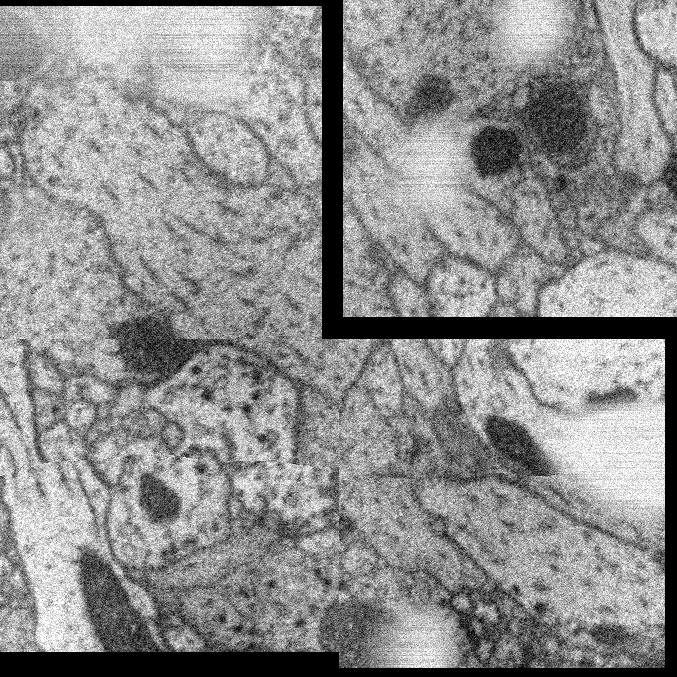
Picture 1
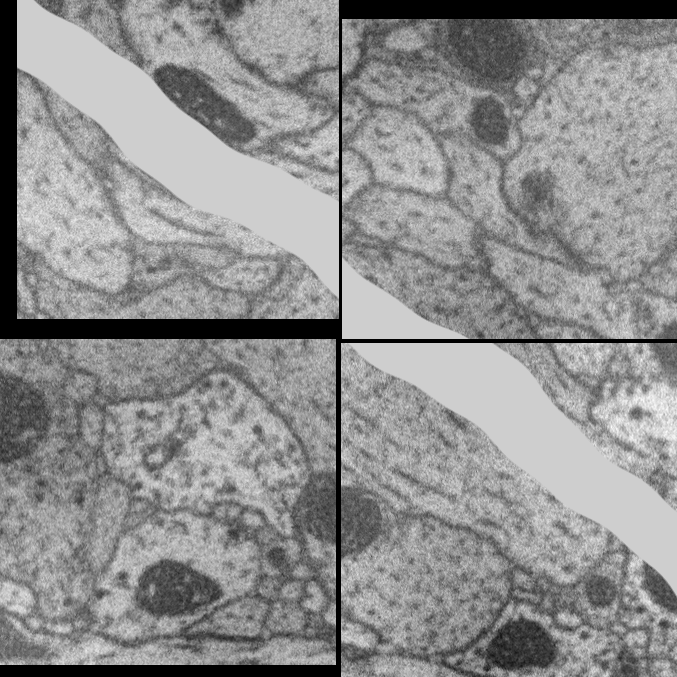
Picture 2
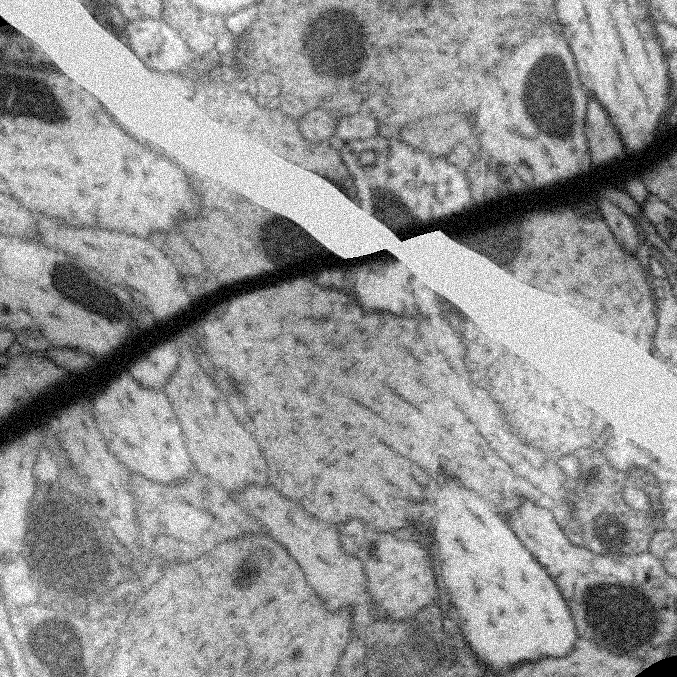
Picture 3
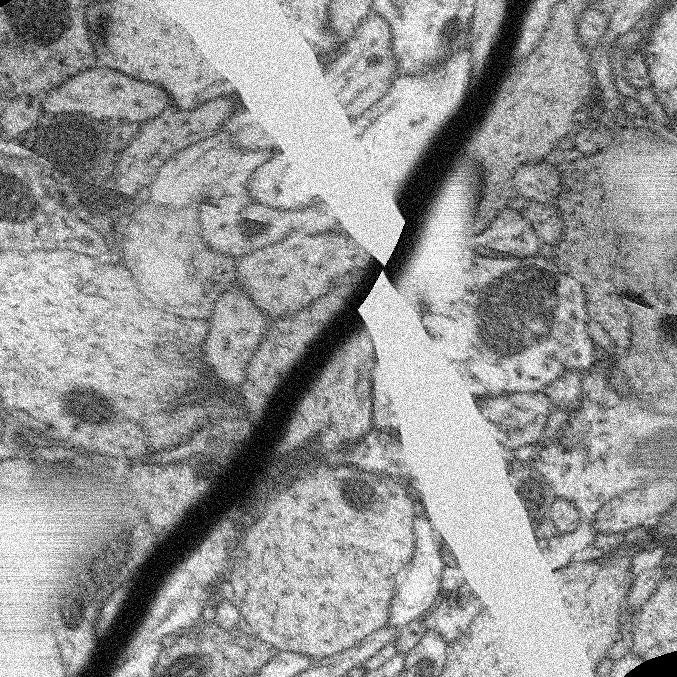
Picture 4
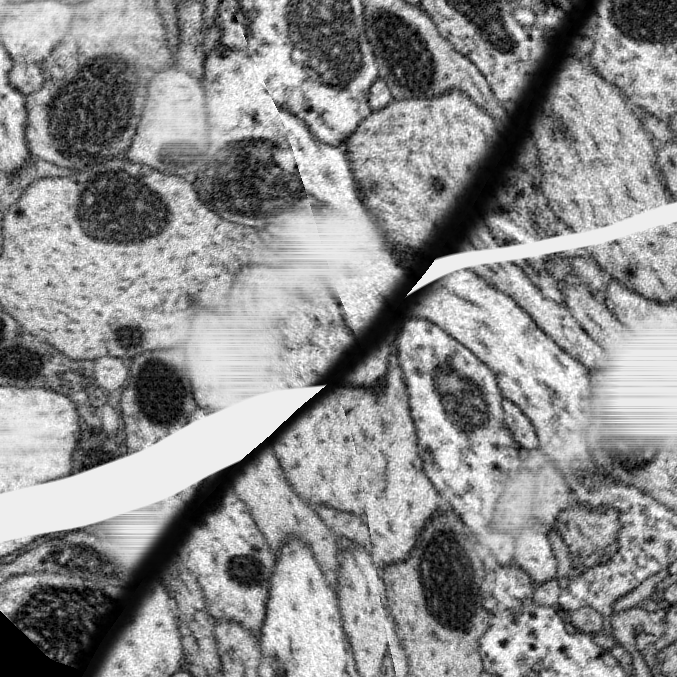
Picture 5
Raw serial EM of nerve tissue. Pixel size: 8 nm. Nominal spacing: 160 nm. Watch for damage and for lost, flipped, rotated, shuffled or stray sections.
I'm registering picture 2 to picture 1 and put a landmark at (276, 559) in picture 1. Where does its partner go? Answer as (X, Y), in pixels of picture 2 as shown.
(91, 489)

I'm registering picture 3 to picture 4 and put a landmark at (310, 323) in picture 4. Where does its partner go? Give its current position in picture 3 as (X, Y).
(252, 424)

